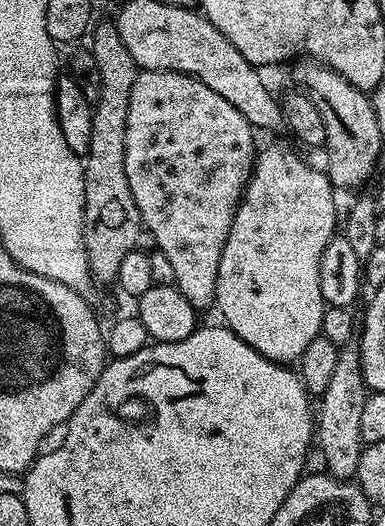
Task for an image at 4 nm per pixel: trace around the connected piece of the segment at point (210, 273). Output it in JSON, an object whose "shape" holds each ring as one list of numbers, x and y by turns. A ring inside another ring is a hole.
{"shape":[[144,70,136,76,136,84,132,84,132,100,128,100,128,128,126,129,126,147,124,148,124,172,128,172,128,184,132,188,132,200,136,200,136,208,140,208,142,225,147,235,154,237,153,245,172,263,172,268,176,271,174,285,192,304,195,311,202,312,215,305,216,302,216,276,220,268,220,256,224,252,224,244,228,240,228,232,232,228,232,220,236,216,238,202,242,198,242,193,246,191,246,181,254,171,254,160,256,157,256,145,254,146,255,127,250,125,250,121,242,115,224,96,219,96,217,92,212,92,208,84,196,80,187,74,172,72,171,70]]}

